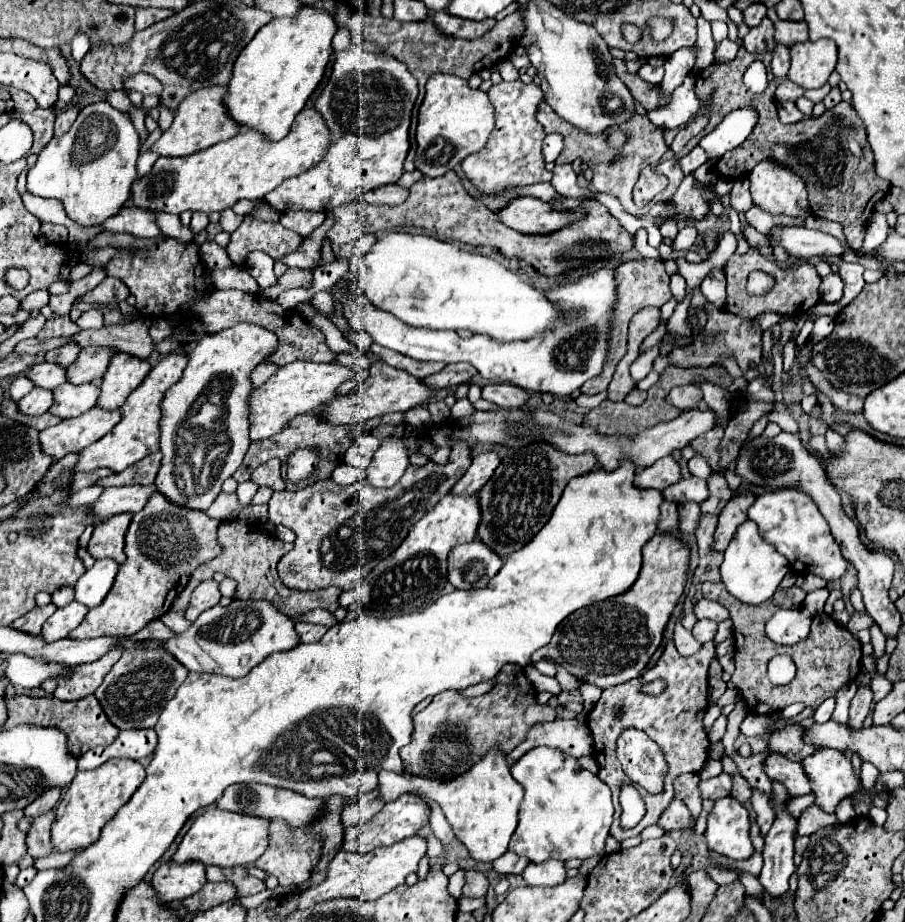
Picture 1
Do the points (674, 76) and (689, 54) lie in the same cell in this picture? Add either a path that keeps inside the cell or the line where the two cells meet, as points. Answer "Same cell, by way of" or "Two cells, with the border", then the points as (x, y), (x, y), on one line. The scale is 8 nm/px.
Same cell, by way of (684, 66)

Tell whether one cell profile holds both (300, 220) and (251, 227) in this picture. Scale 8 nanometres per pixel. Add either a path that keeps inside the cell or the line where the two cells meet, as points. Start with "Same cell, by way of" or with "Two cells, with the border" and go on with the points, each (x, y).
Two cells, with the border (279, 222), (286, 229), (289, 229), (290, 231), (295, 231), (296, 233), (299, 233), (300, 235), (302, 235), (302, 237), (305, 238)

